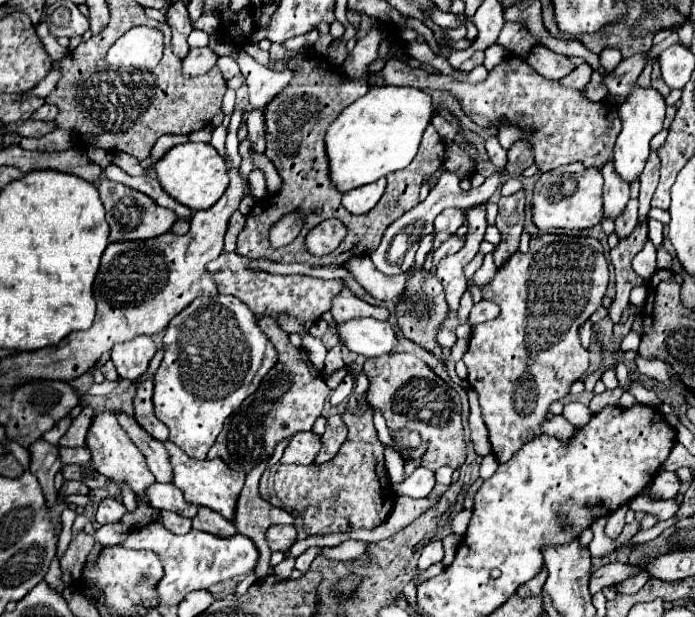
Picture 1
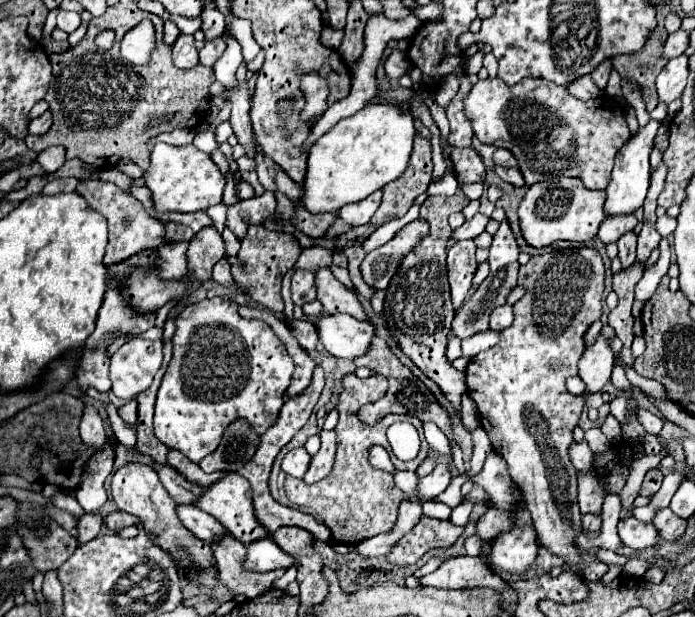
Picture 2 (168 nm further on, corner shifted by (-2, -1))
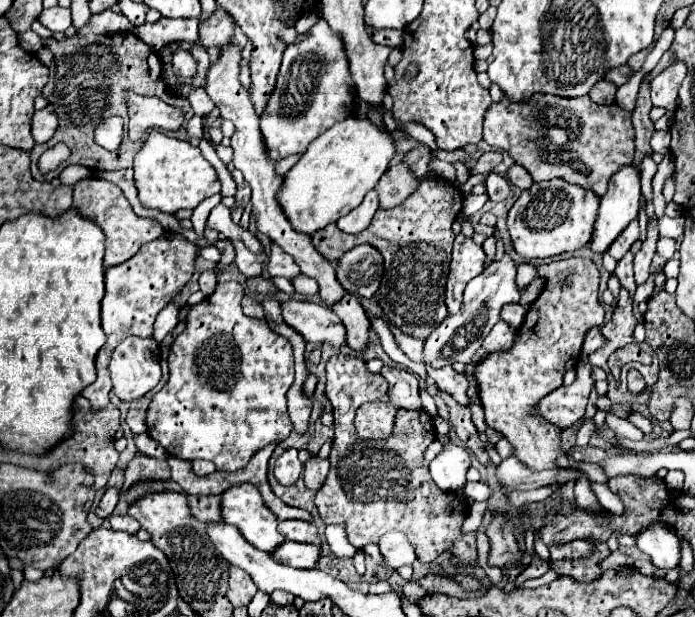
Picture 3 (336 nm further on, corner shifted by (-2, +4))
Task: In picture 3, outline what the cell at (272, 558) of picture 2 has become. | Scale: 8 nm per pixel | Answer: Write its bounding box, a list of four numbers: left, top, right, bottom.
[269,541,321,569]

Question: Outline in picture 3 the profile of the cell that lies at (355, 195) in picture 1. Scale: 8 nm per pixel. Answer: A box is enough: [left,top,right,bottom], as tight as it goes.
[337,191,379,233]

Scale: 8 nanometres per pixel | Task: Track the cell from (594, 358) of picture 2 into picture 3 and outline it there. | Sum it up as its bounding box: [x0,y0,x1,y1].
[539,361,595,429]

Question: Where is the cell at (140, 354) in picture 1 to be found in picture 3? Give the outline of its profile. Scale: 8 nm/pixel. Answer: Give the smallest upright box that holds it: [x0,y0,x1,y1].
[111,337,161,401]

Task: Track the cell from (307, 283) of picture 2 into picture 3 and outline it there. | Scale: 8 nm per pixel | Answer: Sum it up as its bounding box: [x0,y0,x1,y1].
[269,243,301,279]

